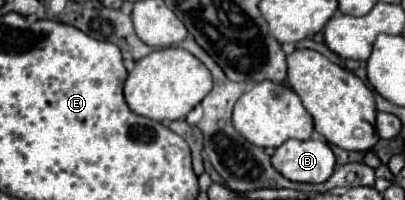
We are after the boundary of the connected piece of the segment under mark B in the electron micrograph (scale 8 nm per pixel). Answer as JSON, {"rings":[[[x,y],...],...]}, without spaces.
{"rings":[[[286,140],[272,154],[272,166],[292,182],[326,182],[336,156],[324,140]]]}

